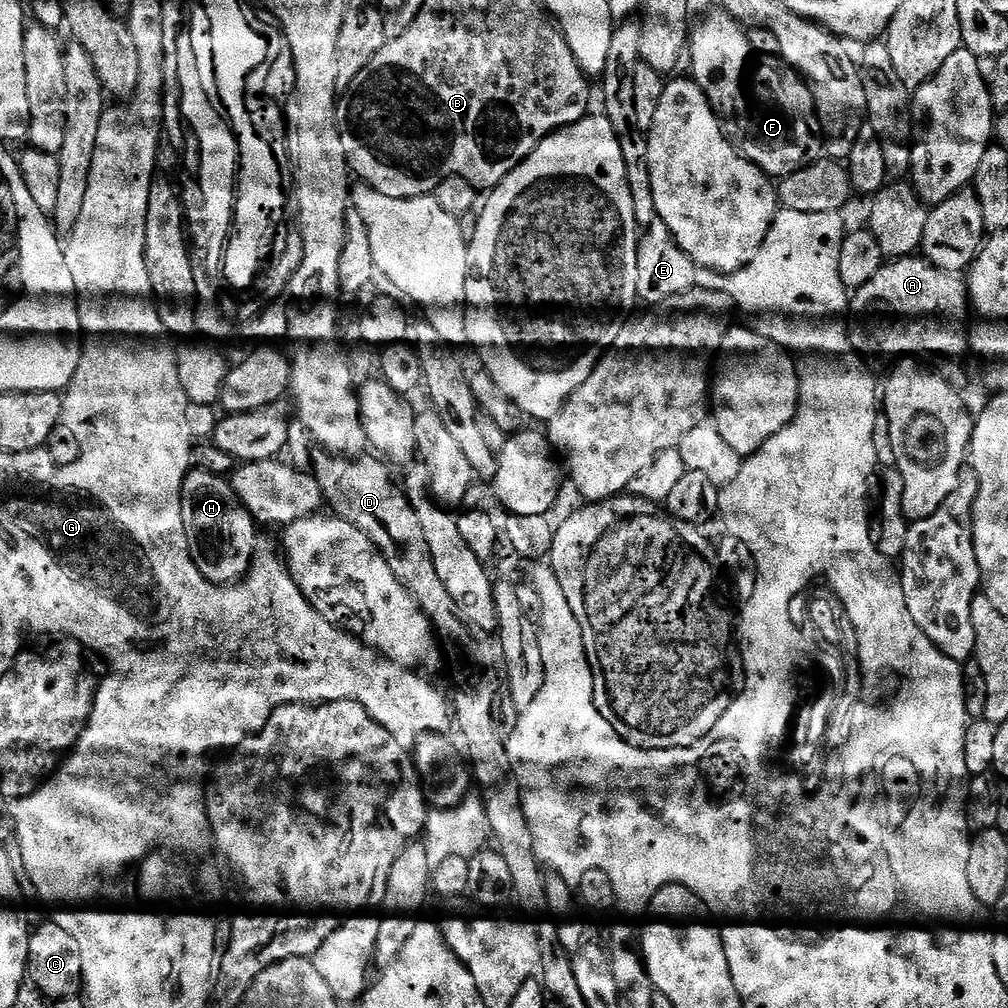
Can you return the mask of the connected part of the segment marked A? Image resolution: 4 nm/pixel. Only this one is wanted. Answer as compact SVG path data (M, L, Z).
M916 254L901 256L885 263L878 274L870 278L870 282L851 293L846 313L848 340L852 343L852 349L864 358L900 356L896 358L915 358L927 362L953 388L960 390L968 380L964 373L964 355L970 352L966 332L964 336L964 308L966 312L966 280L961 273L942 270Z

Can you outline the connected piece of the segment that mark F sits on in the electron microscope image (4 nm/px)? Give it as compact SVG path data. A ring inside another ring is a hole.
M719 14L720 16L712 16L705 24L695 25L694 31L690 36L690 56L692 52L692 72L697 84L703 88L708 100L711 102L713 108L718 110L718 115L722 121L723 127L726 129L726 135L737 149L742 153L747 160L752 161L761 168L762 171L767 172L769 177L783 178L791 174L791 172L797 172L798 169L805 167L812 163L816 152L821 151L822 148L822 129L820 127L820 117L816 115L816 105L812 98L812 90L808 87L807 83L798 75L795 68L789 68L787 64L781 62L776 58L754 58L754 53L750 42L748 41L748 33L733 17L727 14Z

